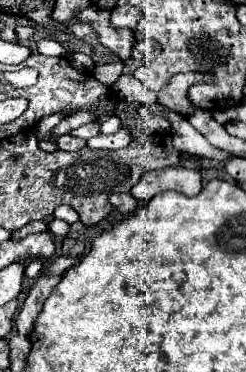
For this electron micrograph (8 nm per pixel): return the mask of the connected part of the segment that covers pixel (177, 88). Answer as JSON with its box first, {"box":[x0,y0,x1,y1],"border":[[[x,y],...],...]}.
{"box":[158,72,213,116],"border":[[[189,72],[176,74],[168,80],[168,84],[158,92],[158,102],[180,116],[192,116],[198,108],[188,98],[188,88],[193,84],[213,82],[212,72]]]}

